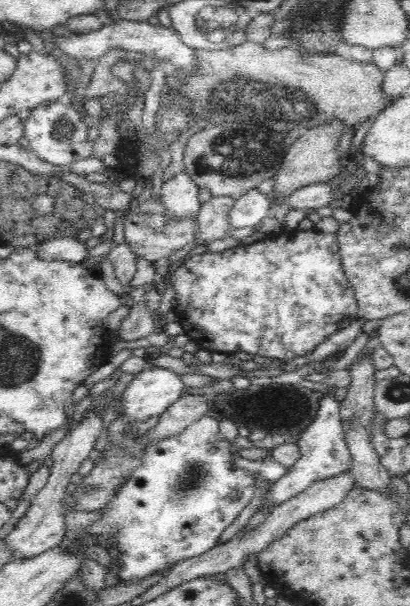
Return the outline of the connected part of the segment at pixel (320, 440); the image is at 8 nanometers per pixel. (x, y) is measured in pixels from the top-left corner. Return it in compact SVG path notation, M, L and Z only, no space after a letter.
M328 393L319 398L319 406L315 419L310 426L299 435L296 442L301 453L301 457L292 465L292 467L280 479L271 485L268 497L262 506L268 509L276 509L278 505L290 500L293 496L306 490L313 482L336 476L341 472L349 472L351 463L351 454L348 445L343 437L343 426L341 425L340 403L336 401L334 393Z

